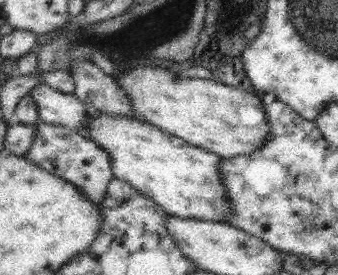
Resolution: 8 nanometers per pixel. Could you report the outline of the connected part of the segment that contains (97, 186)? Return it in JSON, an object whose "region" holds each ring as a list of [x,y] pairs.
{"region":[[[41,120],[38,122],[38,133],[34,135],[32,147],[24,156],[38,166],[42,166],[44,170],[54,172],[64,180],[72,182],[83,191],[83,195],[87,195],[90,200],[96,202],[104,199],[109,181],[115,178],[112,172],[112,158],[108,151],[98,146],[98,142],[85,138],[77,130],[61,125],[50,125]]]}

